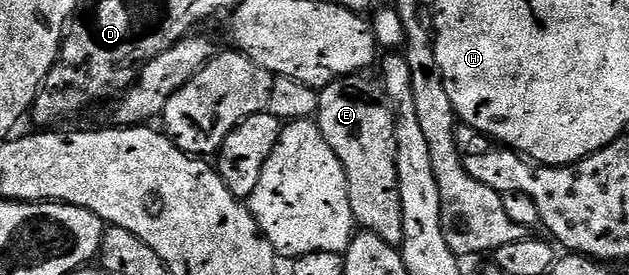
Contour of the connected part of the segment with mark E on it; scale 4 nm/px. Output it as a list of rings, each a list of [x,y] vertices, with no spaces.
[[[367,75],[340,77],[319,90],[319,112],[317,124],[325,143],[333,147],[349,187],[349,207],[355,216],[355,224],[360,230],[385,239],[385,243],[402,246],[405,239],[405,219],[401,219],[401,195],[397,187],[397,135],[395,134],[395,116],[390,104],[381,96],[381,89],[367,78]]]

